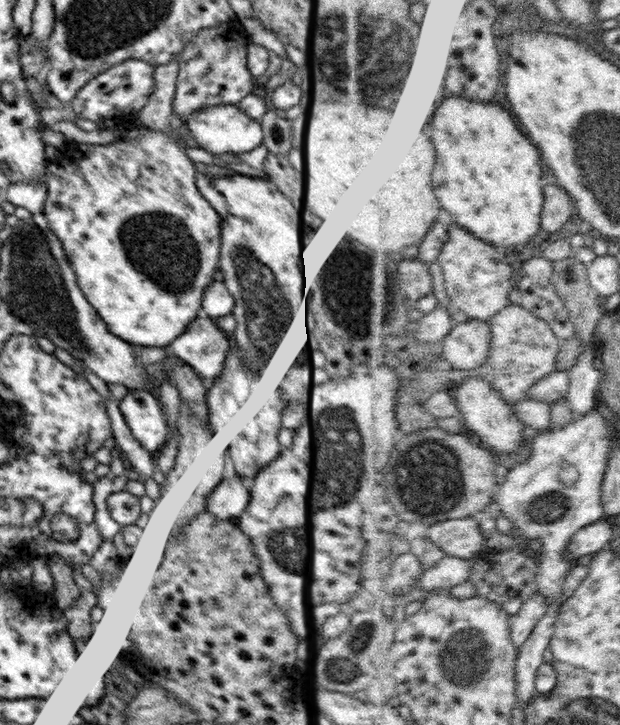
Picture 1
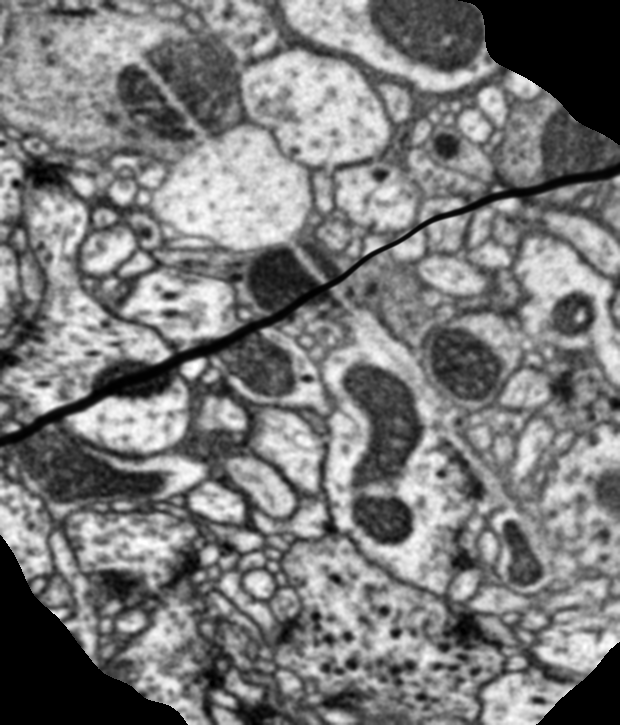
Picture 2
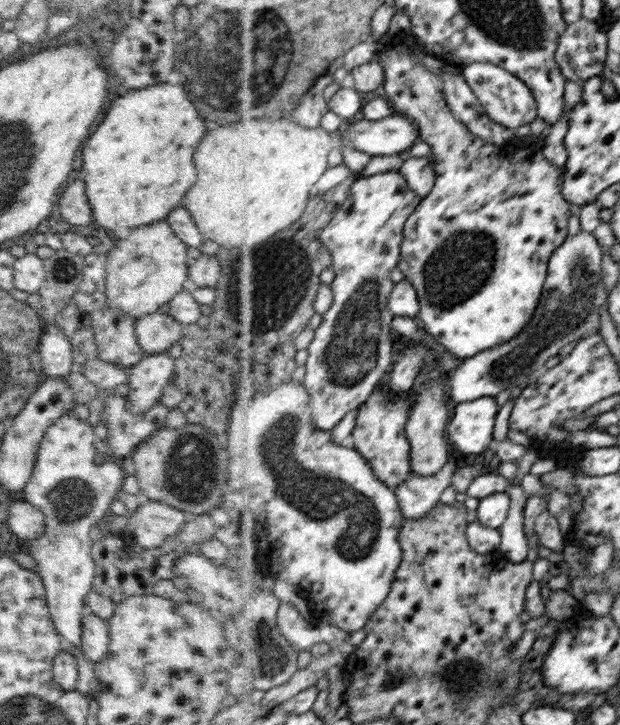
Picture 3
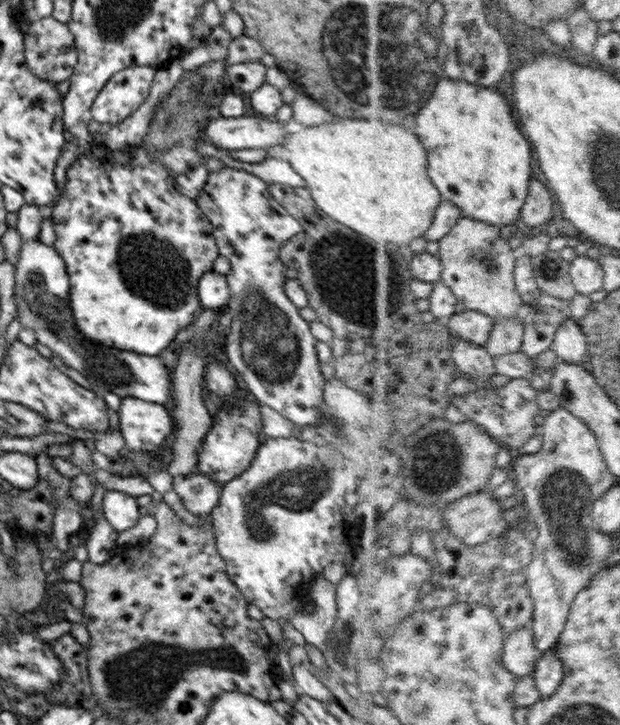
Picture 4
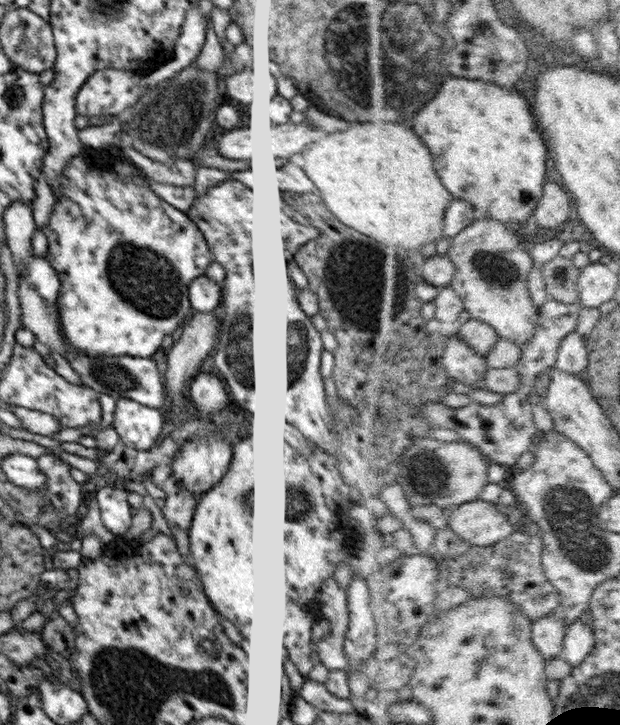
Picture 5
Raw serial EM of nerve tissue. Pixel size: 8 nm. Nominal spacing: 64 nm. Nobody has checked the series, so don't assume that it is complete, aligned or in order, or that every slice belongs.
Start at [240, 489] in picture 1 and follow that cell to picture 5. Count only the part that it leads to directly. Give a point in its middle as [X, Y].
[180, 508]

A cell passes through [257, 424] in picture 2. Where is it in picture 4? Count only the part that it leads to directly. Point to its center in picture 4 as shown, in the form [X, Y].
[230, 447]

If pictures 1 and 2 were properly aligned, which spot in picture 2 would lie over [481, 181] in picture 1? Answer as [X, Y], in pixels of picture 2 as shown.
[323, 122]

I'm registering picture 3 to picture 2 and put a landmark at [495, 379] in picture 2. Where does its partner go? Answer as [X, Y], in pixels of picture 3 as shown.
[178, 499]

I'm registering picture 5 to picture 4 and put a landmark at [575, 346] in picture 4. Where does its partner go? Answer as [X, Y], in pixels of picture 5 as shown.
[577, 363]

